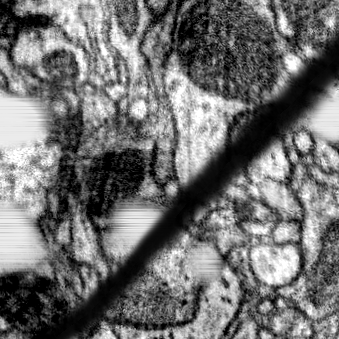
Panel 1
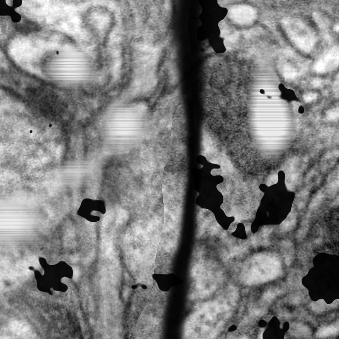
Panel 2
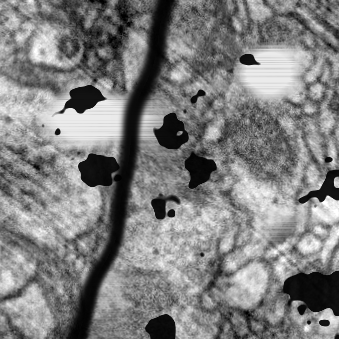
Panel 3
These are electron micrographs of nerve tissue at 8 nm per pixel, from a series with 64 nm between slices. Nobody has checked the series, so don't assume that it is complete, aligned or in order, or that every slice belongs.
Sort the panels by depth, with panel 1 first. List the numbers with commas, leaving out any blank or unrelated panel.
1, 2, 3

